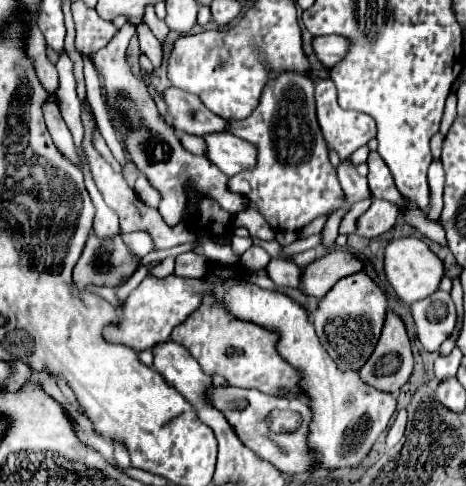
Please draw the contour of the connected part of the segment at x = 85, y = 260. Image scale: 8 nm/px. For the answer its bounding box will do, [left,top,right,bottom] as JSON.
[73,231,141,289]

